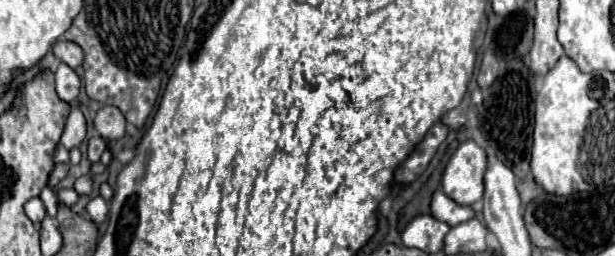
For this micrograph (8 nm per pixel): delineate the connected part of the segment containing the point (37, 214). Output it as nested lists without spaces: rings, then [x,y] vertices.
[[[41,198],[29,200],[29,202],[25,204],[25,212],[27,212],[27,216],[29,216],[35,224],[39,224],[39,222],[45,218],[45,206],[43,206]]]

